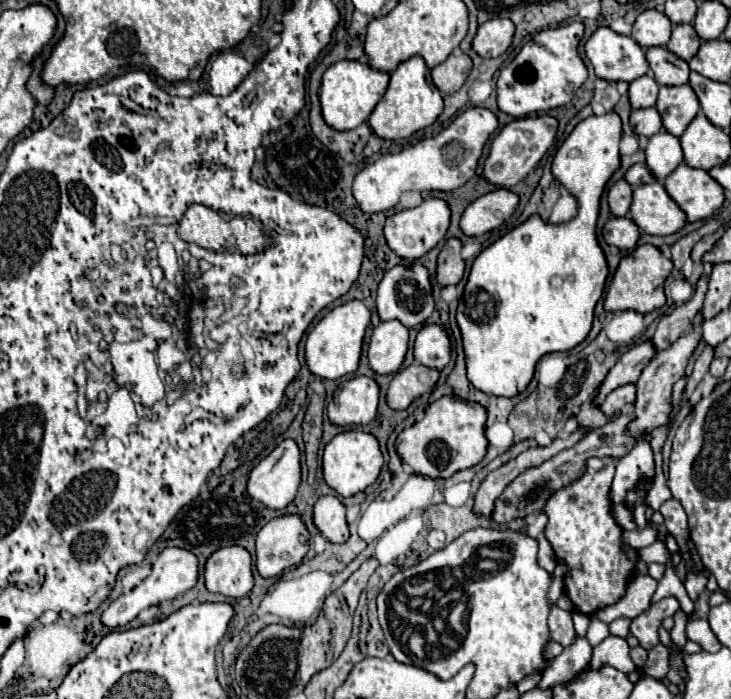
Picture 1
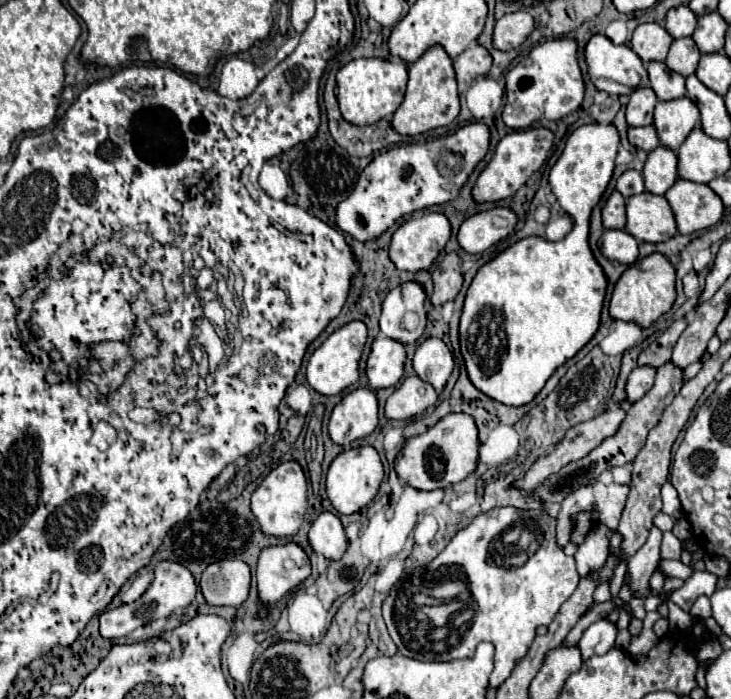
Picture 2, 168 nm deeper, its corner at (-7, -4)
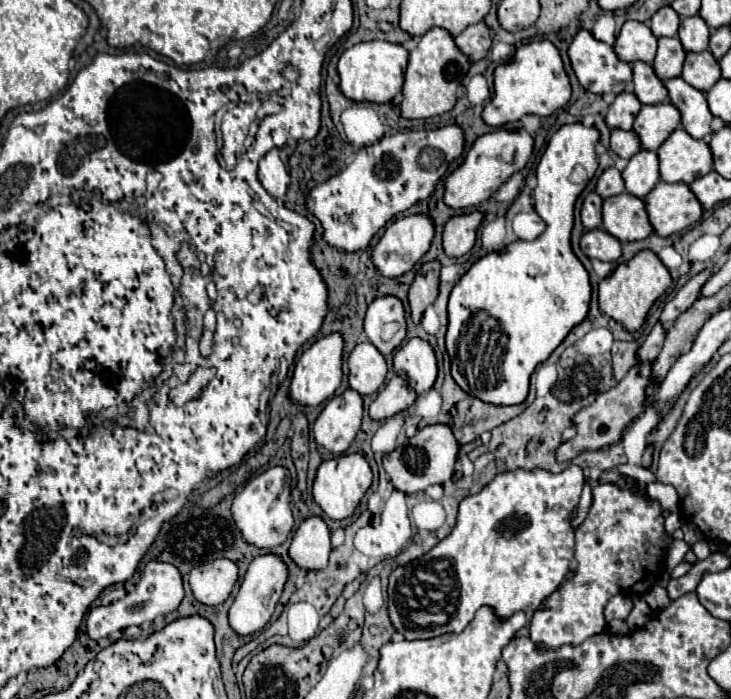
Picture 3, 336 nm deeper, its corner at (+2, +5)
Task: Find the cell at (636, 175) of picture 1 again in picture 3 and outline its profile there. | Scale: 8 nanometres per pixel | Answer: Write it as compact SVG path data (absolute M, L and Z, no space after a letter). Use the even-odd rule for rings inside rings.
M614 166L604 170L602 176L598 178L596 182L596 190L594 190L598 196L602 198L610 198L610 196L616 196L616 194L622 194L624 192L624 184L622 184L622 174L620 170L616 170Z

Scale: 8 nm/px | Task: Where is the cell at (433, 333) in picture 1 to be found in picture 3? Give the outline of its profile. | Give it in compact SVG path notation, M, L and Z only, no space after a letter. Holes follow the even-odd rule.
M412 338L396 352L394 368L402 368L408 378L408 384L416 390L416 394L430 390L438 372L434 350L426 340L420 338Z

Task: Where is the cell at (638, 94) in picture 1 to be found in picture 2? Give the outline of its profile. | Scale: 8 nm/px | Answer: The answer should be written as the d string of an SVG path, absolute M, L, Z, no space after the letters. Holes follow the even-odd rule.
M639 87L631 93L631 101L627 105L627 123L631 127L643 127L653 123L653 109L657 105L657 95L651 87Z

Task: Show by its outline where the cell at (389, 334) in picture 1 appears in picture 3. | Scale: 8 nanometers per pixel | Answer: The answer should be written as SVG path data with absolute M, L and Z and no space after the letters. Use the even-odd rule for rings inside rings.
M370 342L358 344L352 350L348 358L348 368L350 368L348 386L356 390L360 396L374 394L382 386L388 372L384 356Z

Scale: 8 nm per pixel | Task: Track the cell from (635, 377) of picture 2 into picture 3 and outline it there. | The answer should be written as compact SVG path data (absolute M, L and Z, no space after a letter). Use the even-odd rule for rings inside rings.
M656 322L656 326L652 328L652 332L644 340L644 344L640 346L636 358L638 360L656 360L656 356L660 354L662 346L664 346L664 338L666 338L666 330L664 330L662 322Z

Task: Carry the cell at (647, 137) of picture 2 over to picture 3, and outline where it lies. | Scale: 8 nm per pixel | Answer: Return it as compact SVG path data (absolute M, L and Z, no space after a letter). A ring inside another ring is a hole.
M616 128L610 134L610 152L616 154L618 158L632 158L634 154L640 152L638 136L634 132L618 132Z

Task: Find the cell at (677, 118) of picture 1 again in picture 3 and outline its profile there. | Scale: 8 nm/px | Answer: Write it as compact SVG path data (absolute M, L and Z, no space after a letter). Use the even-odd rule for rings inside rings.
M670 104L642 106L632 130L638 134L642 150L658 150L662 142L678 128L678 110Z

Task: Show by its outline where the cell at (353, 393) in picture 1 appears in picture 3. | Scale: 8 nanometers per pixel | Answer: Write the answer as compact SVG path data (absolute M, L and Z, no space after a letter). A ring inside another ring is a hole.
M346 390L328 400L314 424L314 440L330 454L342 454L350 448L362 424L362 396Z

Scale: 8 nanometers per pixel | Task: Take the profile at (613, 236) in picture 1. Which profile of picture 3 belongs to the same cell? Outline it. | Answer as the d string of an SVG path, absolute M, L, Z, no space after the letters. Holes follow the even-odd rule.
M604 228L584 232L580 248L588 258L596 258L602 262L616 262L622 254L622 244L614 240L614 236L610 236Z

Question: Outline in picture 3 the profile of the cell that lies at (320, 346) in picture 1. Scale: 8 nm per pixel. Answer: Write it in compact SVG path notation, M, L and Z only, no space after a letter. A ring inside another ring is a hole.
M330 334L314 342L296 362L292 382L290 382L290 400L300 406L318 406L330 398L342 382L342 336Z

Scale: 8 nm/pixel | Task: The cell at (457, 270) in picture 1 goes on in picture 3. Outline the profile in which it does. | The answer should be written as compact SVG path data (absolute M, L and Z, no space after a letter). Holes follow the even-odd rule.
M432 260L422 264L422 268L416 272L416 278L408 292L412 322L418 324L422 318L422 312L426 306L430 306L438 296L438 276L440 276L440 262Z

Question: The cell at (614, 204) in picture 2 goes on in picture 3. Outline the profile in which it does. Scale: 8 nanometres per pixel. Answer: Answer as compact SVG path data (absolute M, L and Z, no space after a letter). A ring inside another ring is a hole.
M590 192L584 198L580 218L582 218L582 226L586 230L594 230L594 228L602 226L602 198L596 192Z

